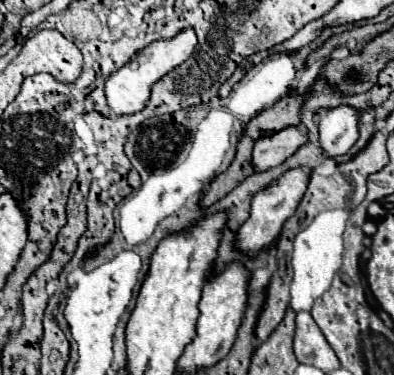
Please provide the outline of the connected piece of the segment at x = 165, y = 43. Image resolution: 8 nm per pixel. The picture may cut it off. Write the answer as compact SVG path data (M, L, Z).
M187 27L183 31L179 31L175 37L171 39L161 39L161 41L153 41L149 47L145 47L143 51L139 51L137 55L133 55L125 67L113 71L107 81L105 81L105 95L107 95L107 103L111 107L113 113L123 115L123 113L137 113L145 107L147 99L149 99L149 89L155 81L159 81L165 73L169 73L171 69L175 69L177 65L181 65L195 49L197 45L197 35L193 27Z

